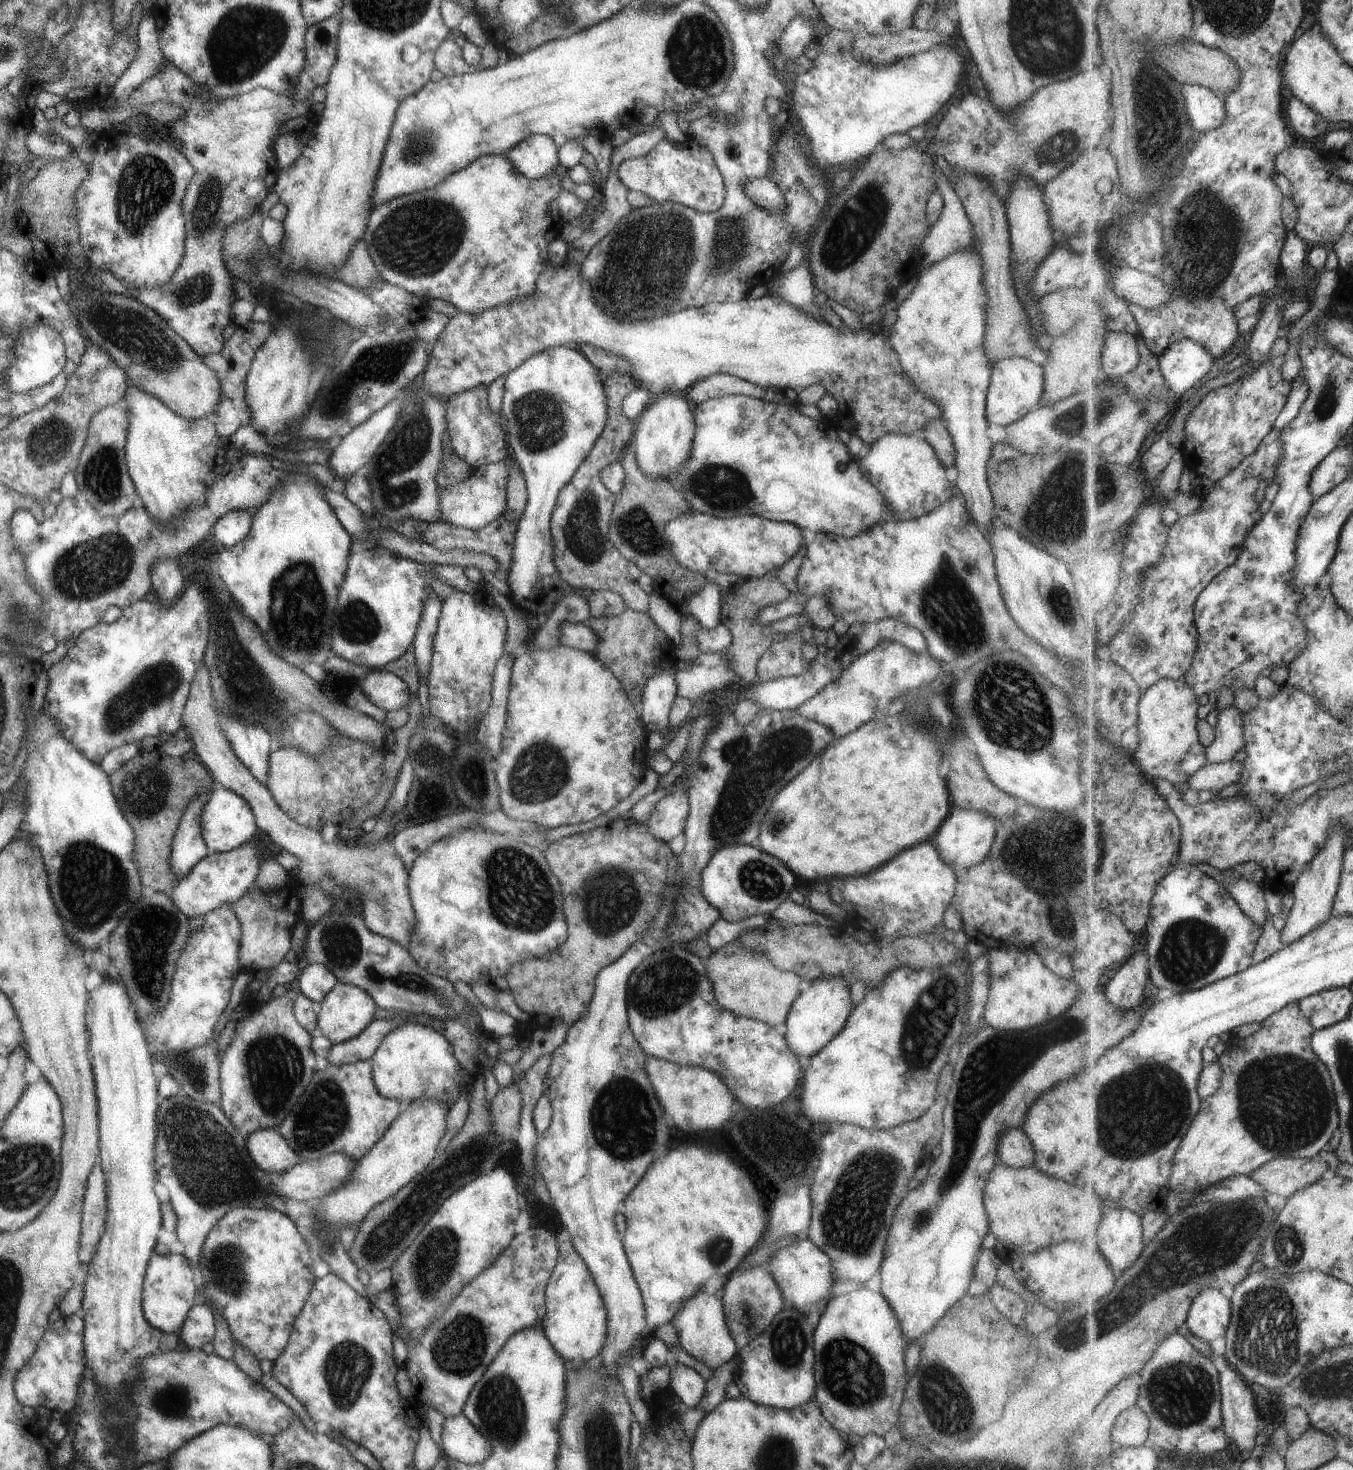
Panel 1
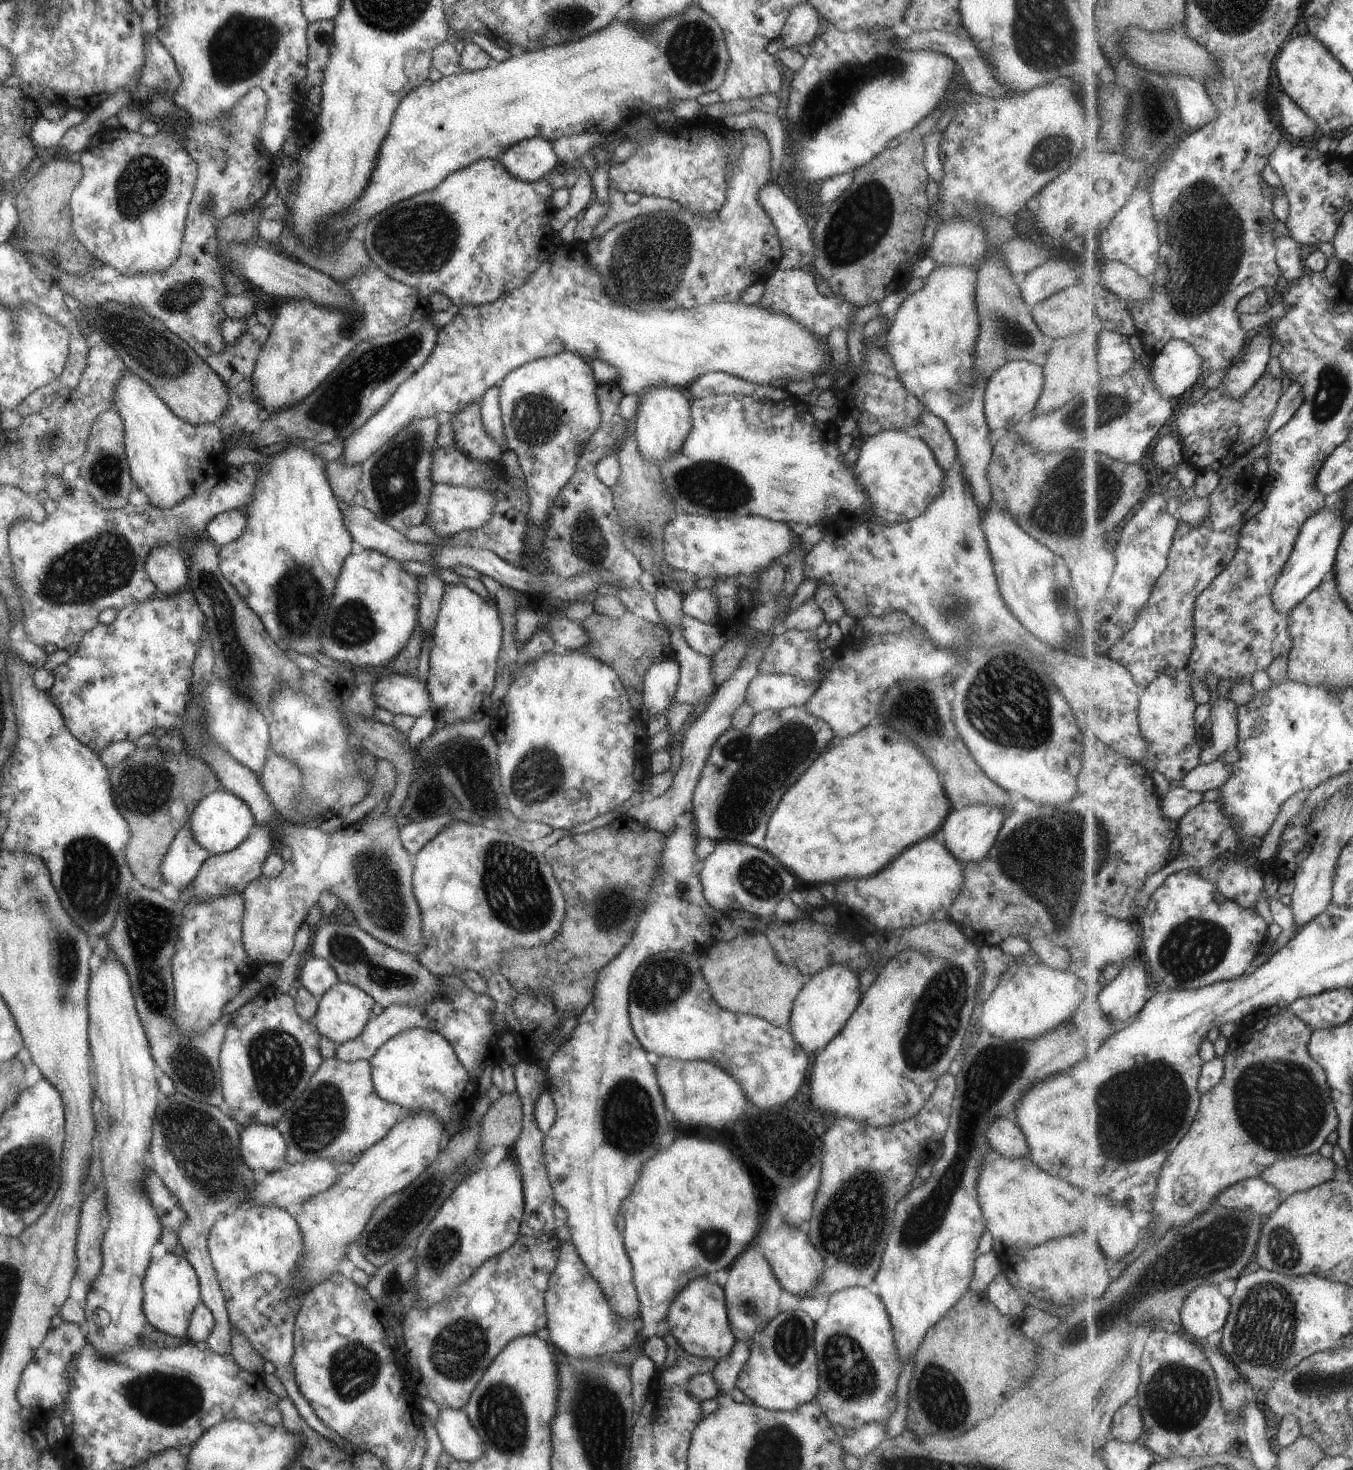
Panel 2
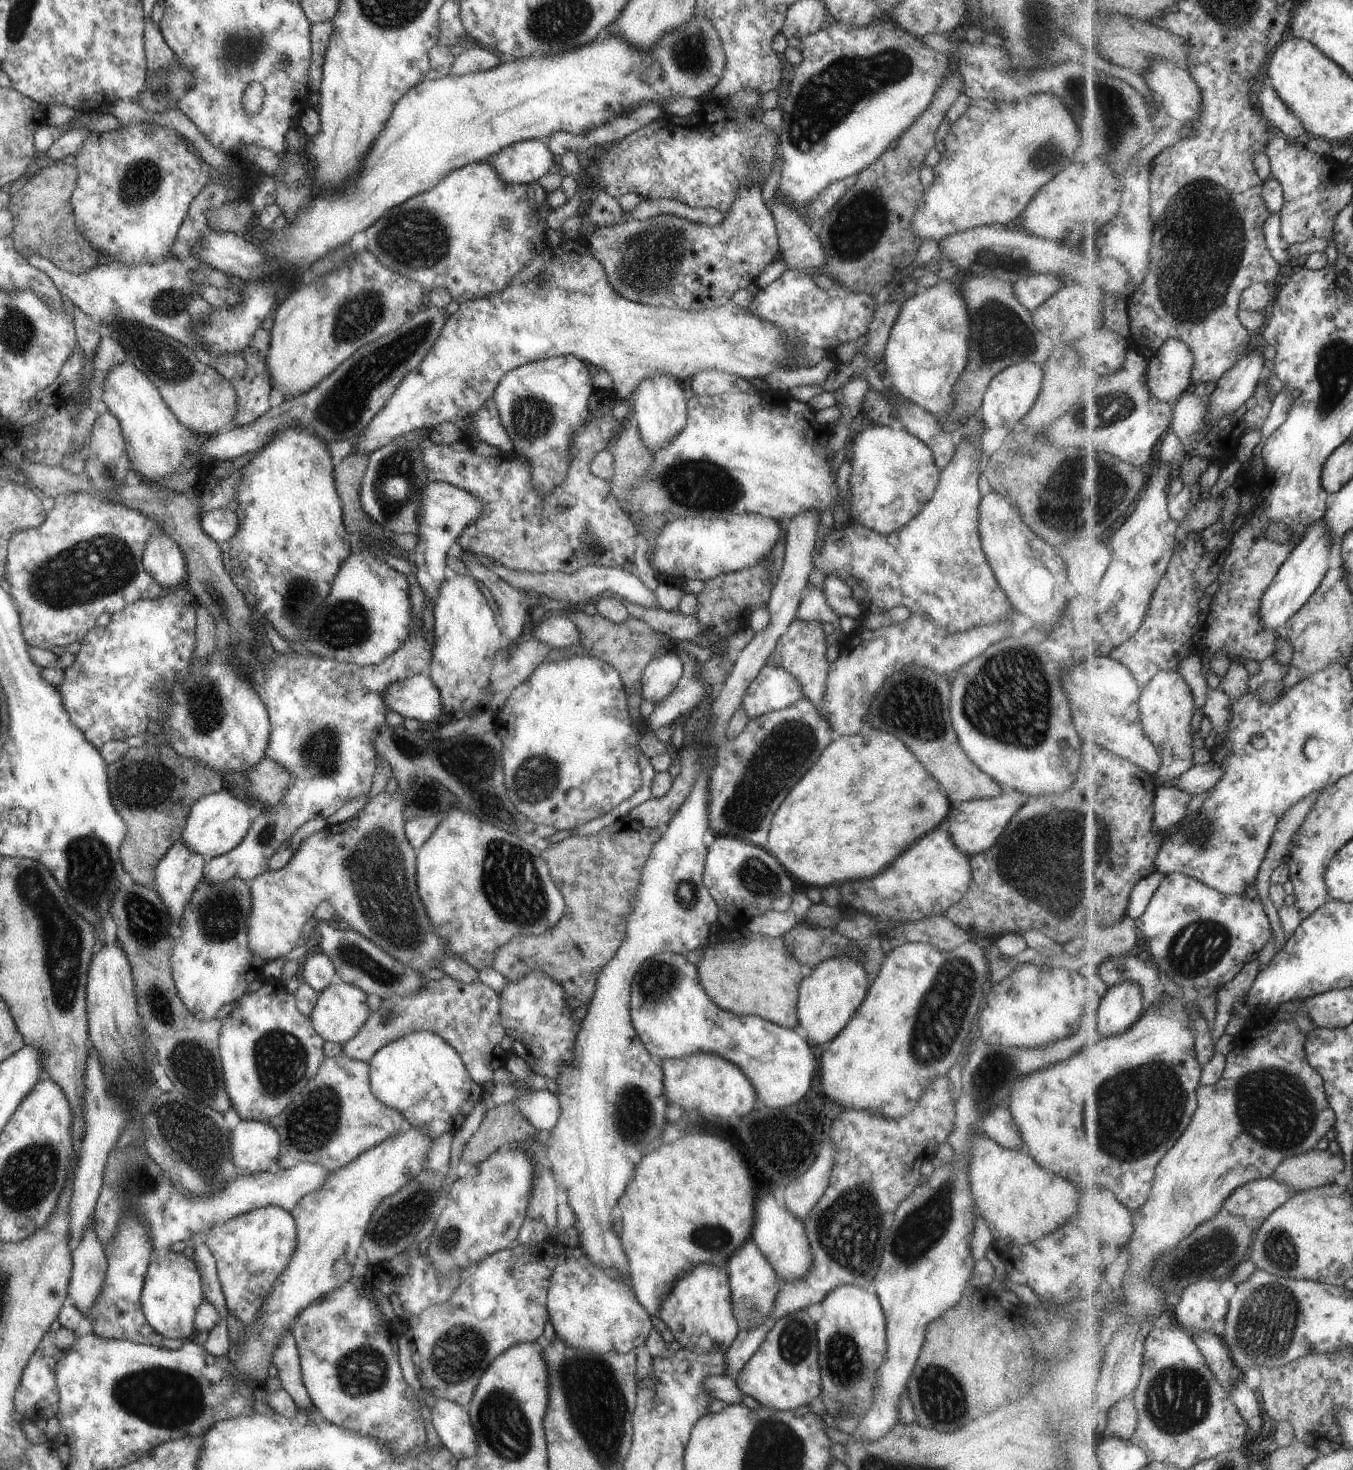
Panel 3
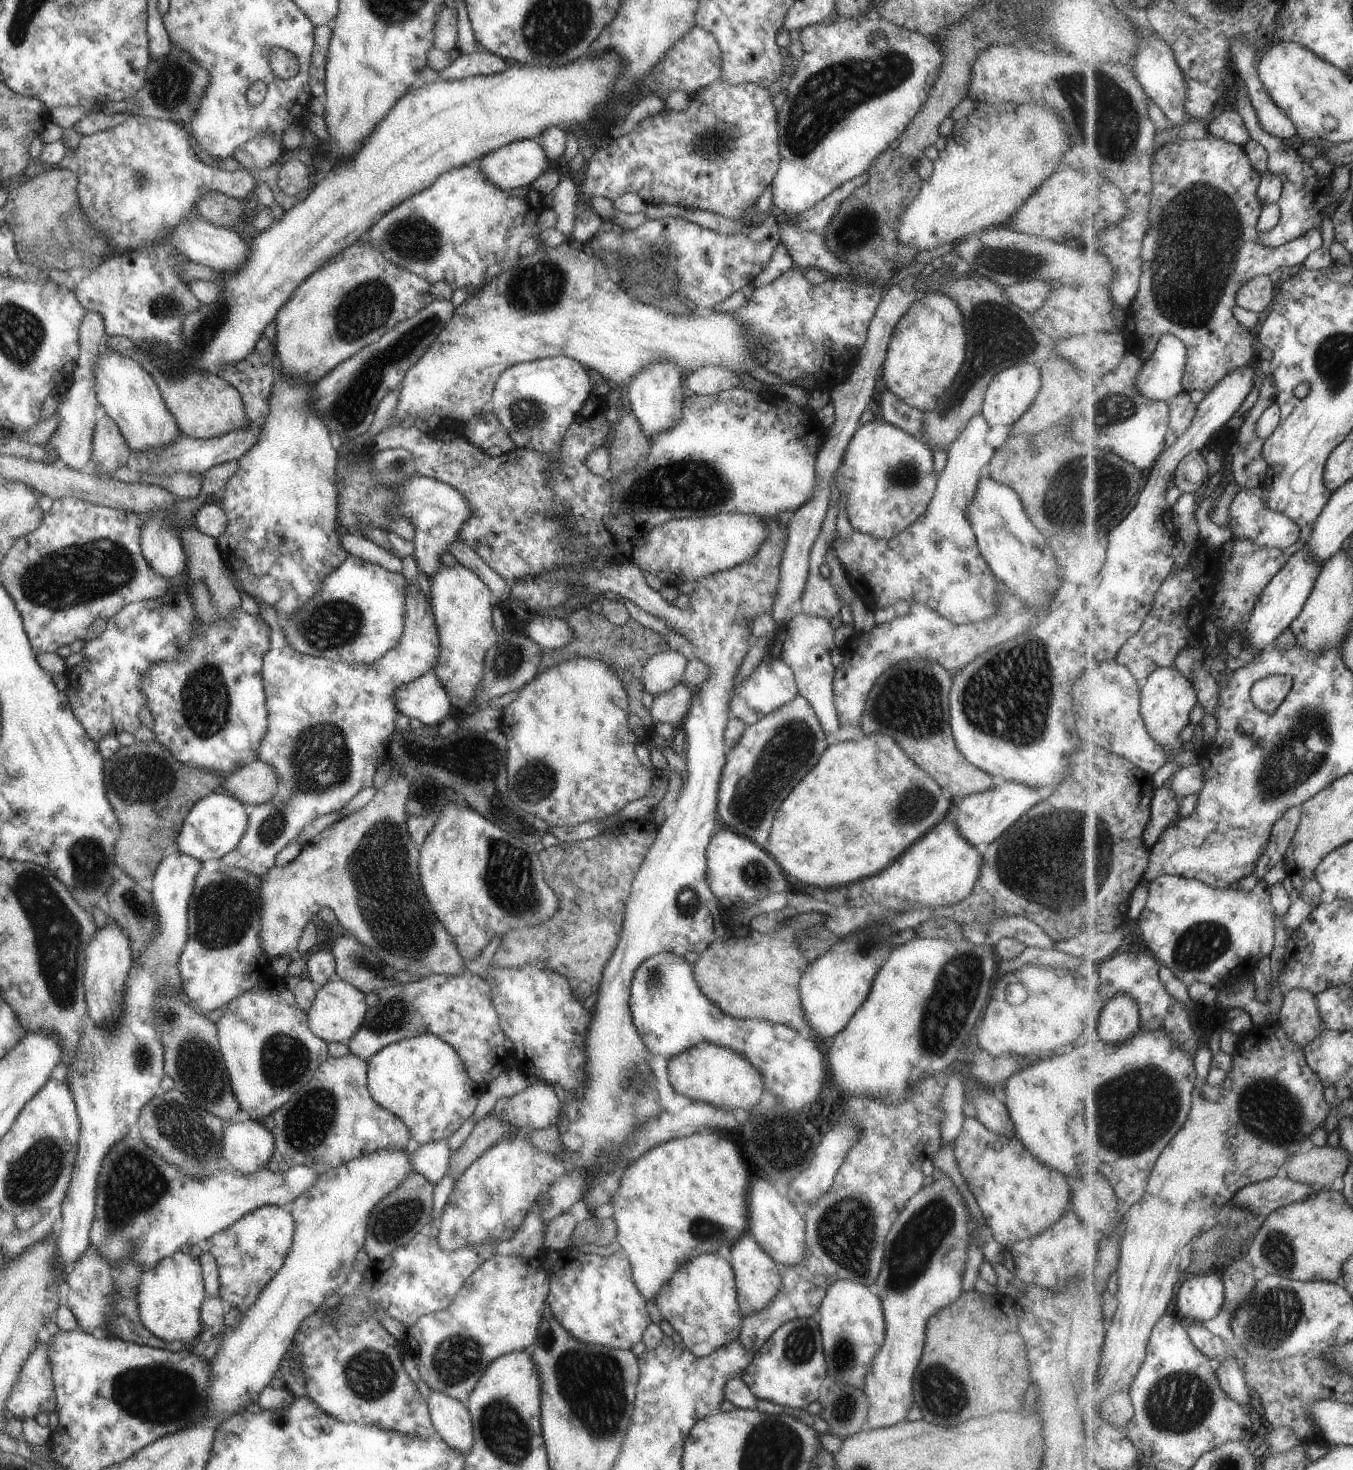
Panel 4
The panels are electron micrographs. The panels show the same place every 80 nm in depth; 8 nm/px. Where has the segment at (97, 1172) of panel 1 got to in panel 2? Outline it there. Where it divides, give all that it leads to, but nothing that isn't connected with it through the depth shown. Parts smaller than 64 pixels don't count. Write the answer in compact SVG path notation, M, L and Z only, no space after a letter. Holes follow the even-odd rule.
M95 1188L80 1205L78 1228L75 1238L75 1274L71 1280L68 1297L83 1303L91 1282L101 1268L101 1240L104 1234L99 1226L103 1216L103 1190Z

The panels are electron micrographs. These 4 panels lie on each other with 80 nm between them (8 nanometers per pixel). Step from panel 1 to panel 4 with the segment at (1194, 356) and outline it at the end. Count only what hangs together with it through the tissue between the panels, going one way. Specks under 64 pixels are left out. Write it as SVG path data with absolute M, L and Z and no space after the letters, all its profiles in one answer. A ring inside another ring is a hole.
M1163 334L1154 355L1145 362L1141 372L1135 376L1135 388L1149 400L1173 402L1175 396L1186 392L1183 388L1183 376L1185 376L1188 359L1187 346L1177 336Z

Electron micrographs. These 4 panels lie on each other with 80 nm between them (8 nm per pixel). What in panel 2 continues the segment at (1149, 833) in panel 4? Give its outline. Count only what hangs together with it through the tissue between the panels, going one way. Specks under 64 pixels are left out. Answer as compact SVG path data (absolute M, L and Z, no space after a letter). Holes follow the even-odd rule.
M1174 785L1167 794L1161 794L1159 804L1166 817L1179 821L1189 810L1203 803L1203 794Z

